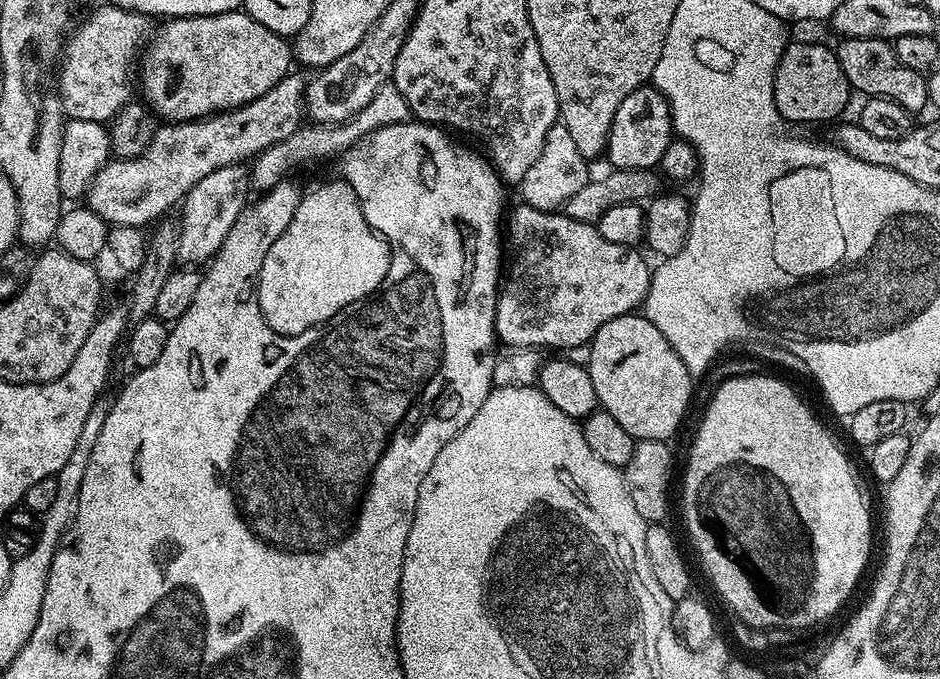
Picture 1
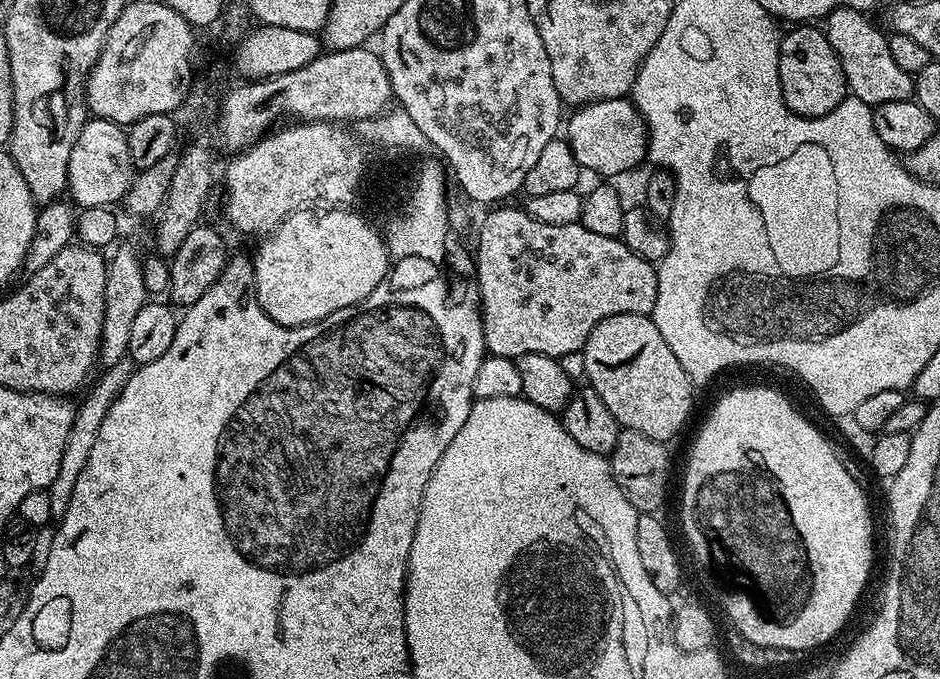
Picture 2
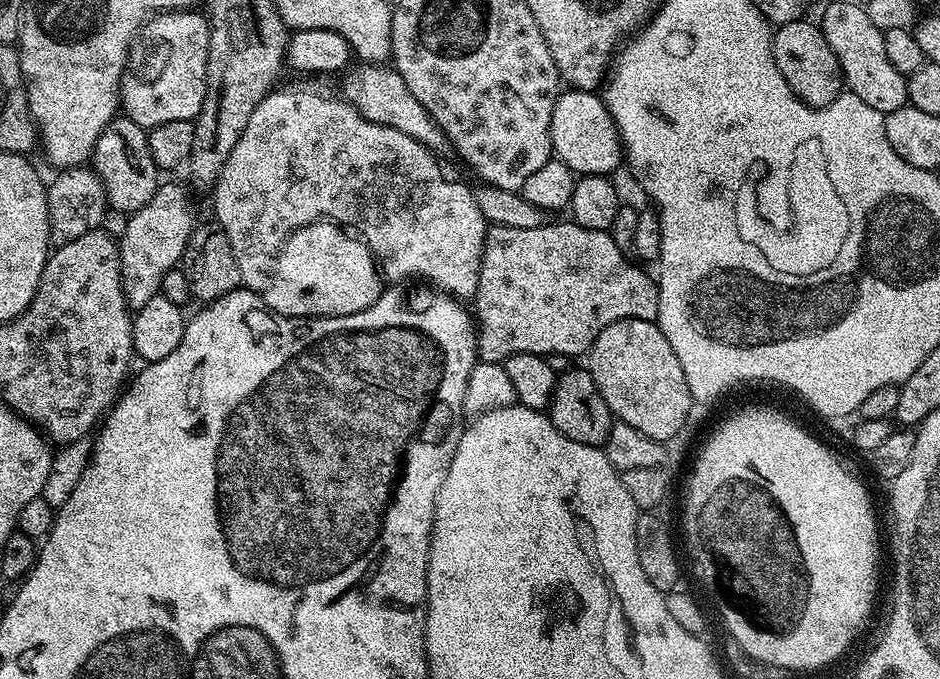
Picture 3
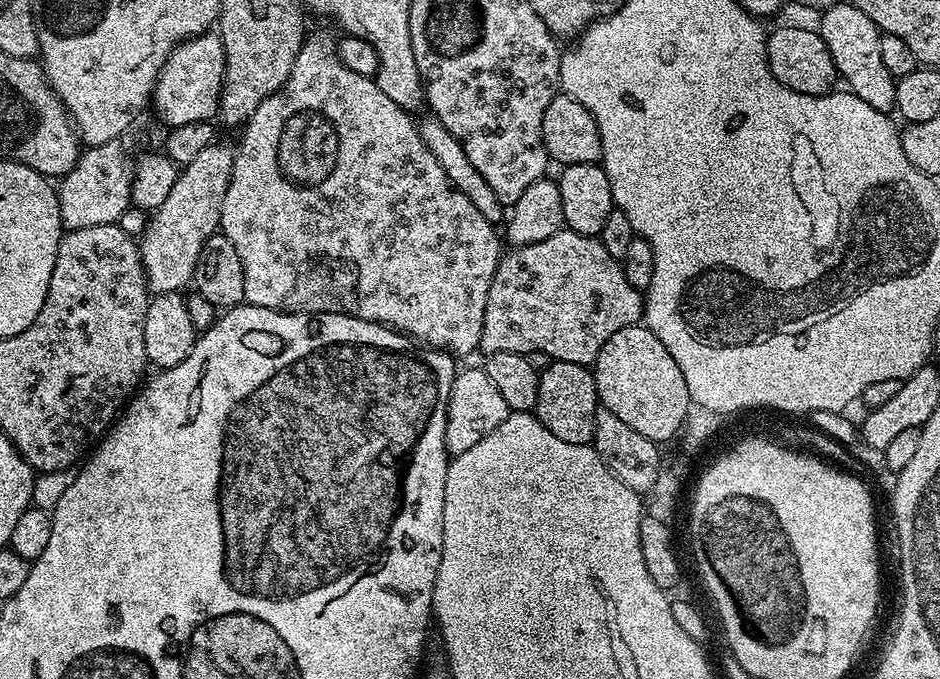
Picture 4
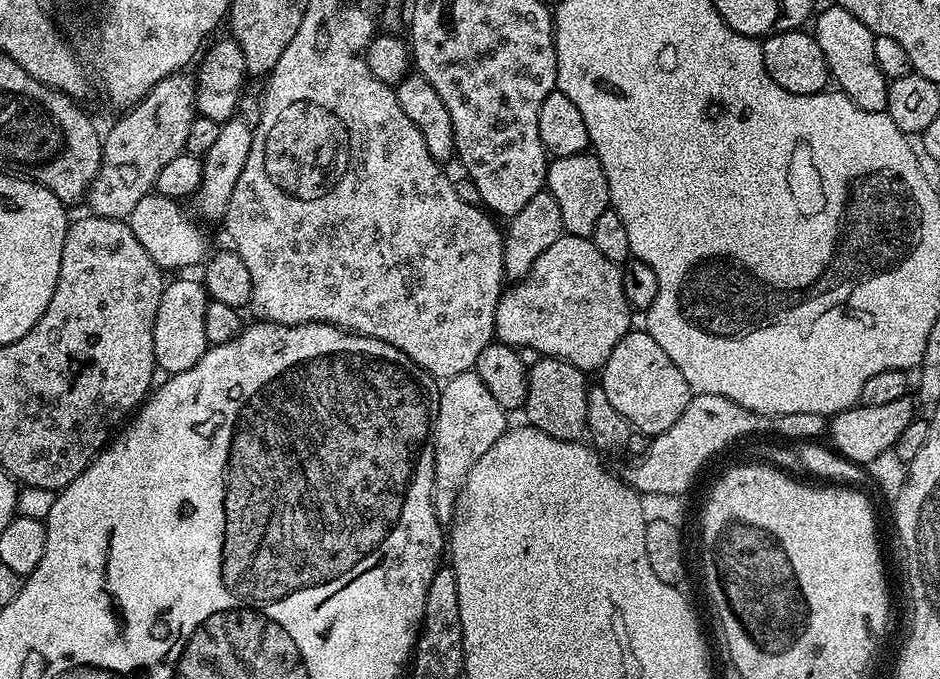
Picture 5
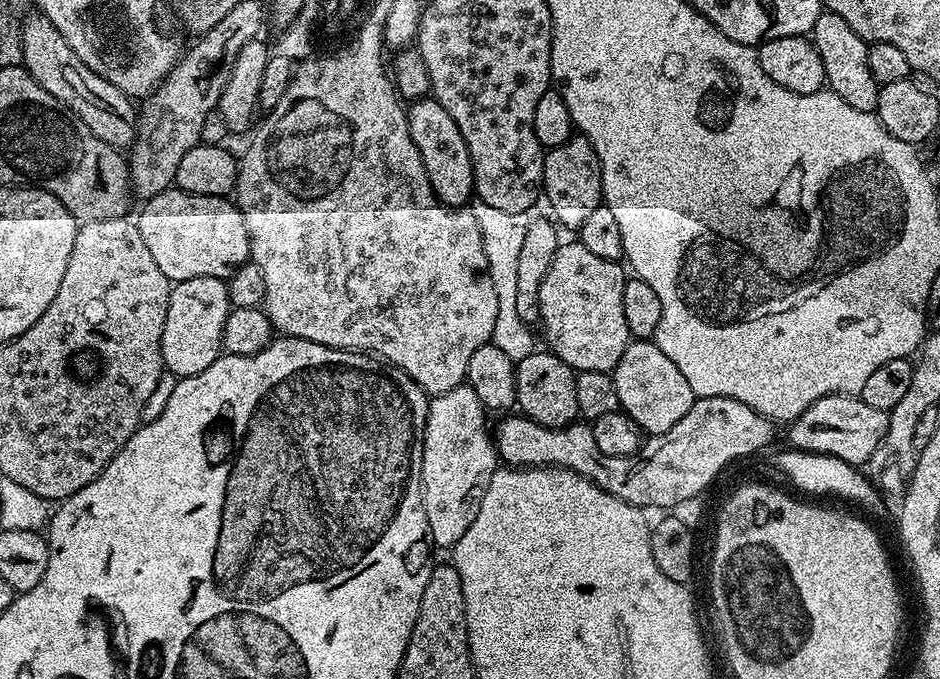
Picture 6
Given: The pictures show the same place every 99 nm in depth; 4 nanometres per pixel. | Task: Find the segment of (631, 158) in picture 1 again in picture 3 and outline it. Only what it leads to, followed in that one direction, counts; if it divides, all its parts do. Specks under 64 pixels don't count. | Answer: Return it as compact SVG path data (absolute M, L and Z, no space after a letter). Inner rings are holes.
M580 88L561 91L554 102L554 114L550 114L550 142L552 156L580 176L608 176L622 164L620 132L610 110L595 91L584 92Z

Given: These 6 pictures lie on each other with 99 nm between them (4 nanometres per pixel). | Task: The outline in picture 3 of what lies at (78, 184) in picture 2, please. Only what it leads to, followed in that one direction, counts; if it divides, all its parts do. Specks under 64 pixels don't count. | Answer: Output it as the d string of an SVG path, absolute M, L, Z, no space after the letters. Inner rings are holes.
M127 118L111 120L106 130L102 130L92 150L90 164L100 175L109 205L127 214L137 212L139 208L146 206L146 202L154 198L157 188L162 183L161 173L157 169L154 158L150 158L148 132Z

